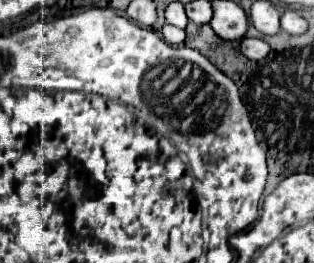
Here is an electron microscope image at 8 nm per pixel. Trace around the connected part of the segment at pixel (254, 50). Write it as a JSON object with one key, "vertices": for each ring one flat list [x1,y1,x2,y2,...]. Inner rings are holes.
{"vertices":[[246,38,246,40,242,40,240,50,250,60,264,60,268,56,270,46,268,46,268,42,264,42,260,38]]}

